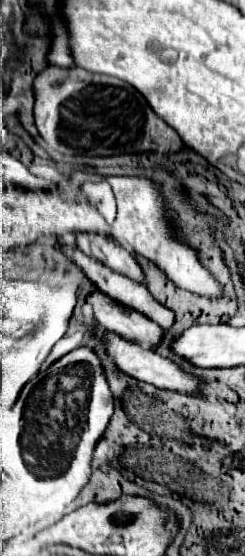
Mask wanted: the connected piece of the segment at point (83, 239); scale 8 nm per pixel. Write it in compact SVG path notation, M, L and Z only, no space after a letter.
M78 233L76 241L84 255L98 259L98 263L110 267L112 271L118 271L120 275L126 275L128 279L134 279L136 283L142 283L142 269L136 257L128 253L126 249L118 247L118 243L114 243L112 239L100 237L100 235Z

